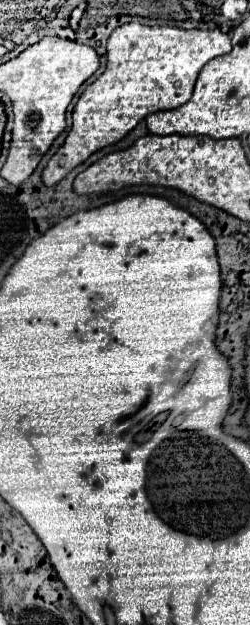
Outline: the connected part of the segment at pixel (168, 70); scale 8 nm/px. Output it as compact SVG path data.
M129 22L113 30L107 42L107 68L89 84L73 110L71 132L43 170L43 184L53 186L95 150L119 142L151 112L171 110L191 98L199 70L215 56L231 50L231 38L221 30L183 30Z

